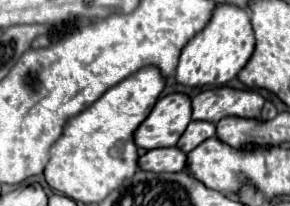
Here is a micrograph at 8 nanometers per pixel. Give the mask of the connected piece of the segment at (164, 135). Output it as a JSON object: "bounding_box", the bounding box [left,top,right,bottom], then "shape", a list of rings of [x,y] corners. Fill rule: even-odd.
{"bounding_box":[134,93,190,149],"shape":[[[184,93],[164,95],[156,101],[150,115],[140,123],[134,141],[142,149],[172,147],[190,123],[190,97]]]}

